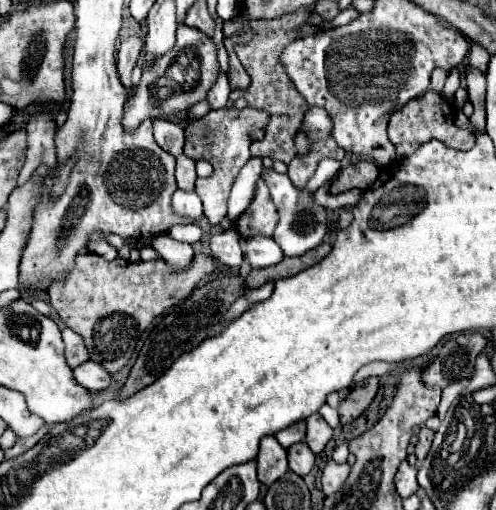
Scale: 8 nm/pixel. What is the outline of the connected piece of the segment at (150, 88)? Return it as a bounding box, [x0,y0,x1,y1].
[122,26,218,132]

